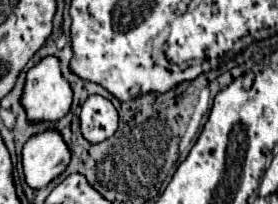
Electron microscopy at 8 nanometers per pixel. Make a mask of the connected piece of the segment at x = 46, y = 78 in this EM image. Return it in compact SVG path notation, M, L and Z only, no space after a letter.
M46 56L28 70L20 102L30 122L56 122L66 116L72 104L72 90L60 74L58 58Z

